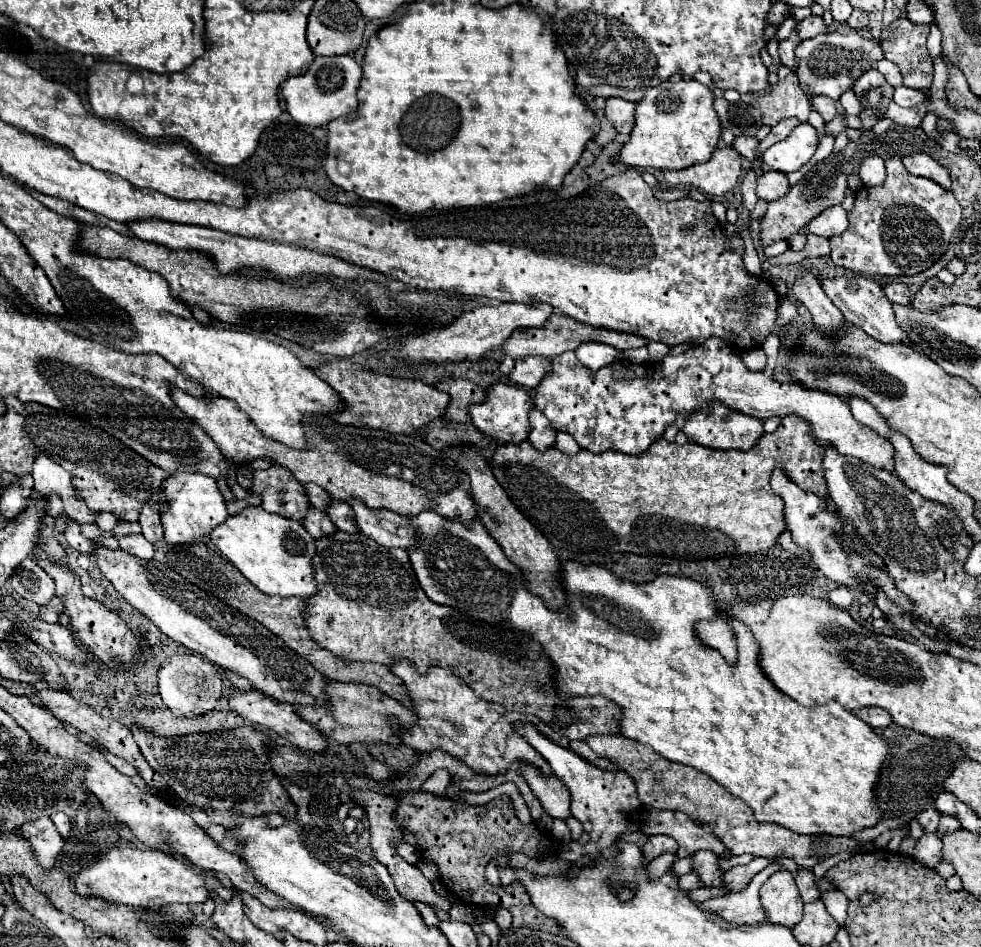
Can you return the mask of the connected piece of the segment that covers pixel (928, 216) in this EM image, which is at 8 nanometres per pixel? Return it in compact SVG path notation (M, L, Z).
M888 159L886 161L886 183L882 187L862 187L856 193L854 209L848 211L848 219L850 219L848 229L830 239L830 247L832 247L830 259L838 267L850 269L852 273L864 275L864 277L916 275L932 267L944 255L944 251L950 245L950 237L960 223L960 217L962 217L962 207L954 199L952 191L942 189L938 183L926 177L910 175L906 167L902 165L902 161Z

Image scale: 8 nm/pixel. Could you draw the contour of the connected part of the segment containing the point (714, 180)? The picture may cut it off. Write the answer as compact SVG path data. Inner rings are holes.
M720 147L708 163L698 163L680 171L664 171L668 187L696 187L708 195L728 193L742 171L742 157L732 147Z

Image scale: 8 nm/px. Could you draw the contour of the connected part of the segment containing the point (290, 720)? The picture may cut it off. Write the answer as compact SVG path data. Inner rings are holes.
M234 687L234 691L228 695L228 705L230 705L230 709L232 709L236 715L240 715L242 719L252 721L254 725L266 727L266 729L270 729L270 731L274 731L274 733L286 737L286 739L288 739L292 745L296 745L296 747L310 749L310 751L324 751L326 745L328 745L328 743L324 741L322 733L320 733L314 725L302 721L302 719L294 713L294 705L290 705L290 703L278 703L278 701L270 701L268 695L262 695L262 693L256 691L256 689L240 691L240 689Z

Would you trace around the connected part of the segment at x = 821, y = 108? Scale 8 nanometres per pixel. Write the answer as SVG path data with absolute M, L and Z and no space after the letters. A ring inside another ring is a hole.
M818 95L818 99L812 99L812 103L818 109L818 113L824 117L824 121L830 121L836 115L836 103L832 99Z

